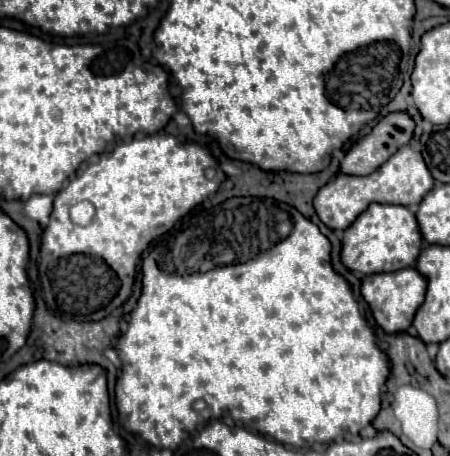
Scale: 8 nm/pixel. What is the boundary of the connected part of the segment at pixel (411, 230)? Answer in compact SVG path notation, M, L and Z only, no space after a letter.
M371 204L343 234L341 260L349 270L363 274L393 272L415 266L423 248L423 236L415 214L399 204Z

